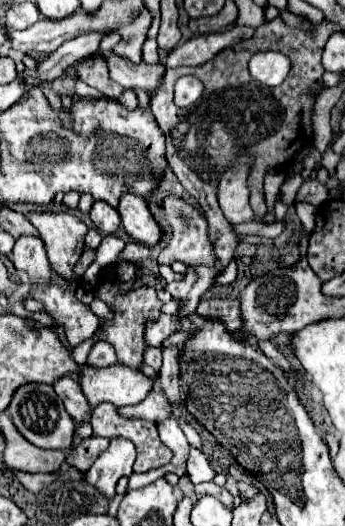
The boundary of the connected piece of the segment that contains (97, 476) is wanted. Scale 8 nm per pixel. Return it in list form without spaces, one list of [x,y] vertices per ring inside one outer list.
[[[112,438],[110,446],[86,470],[86,478],[106,498],[112,498],[116,496],[114,486],[118,478],[132,474],[134,458],[136,458],[136,446],[132,446],[128,438]]]

